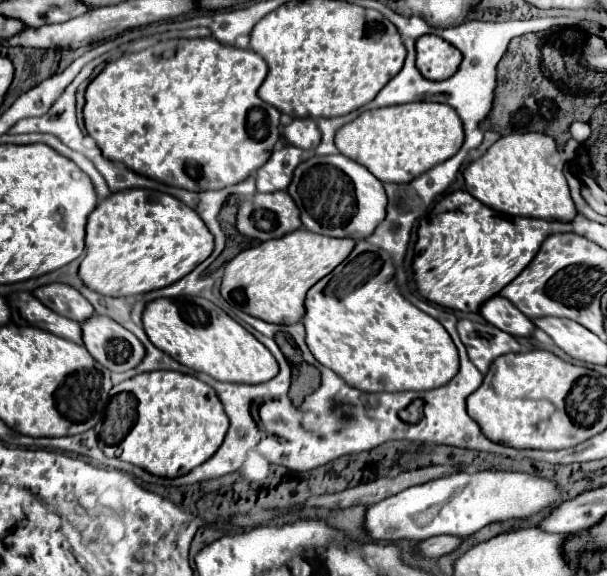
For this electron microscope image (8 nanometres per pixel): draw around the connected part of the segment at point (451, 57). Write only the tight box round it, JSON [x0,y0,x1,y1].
[416,35,462,81]

